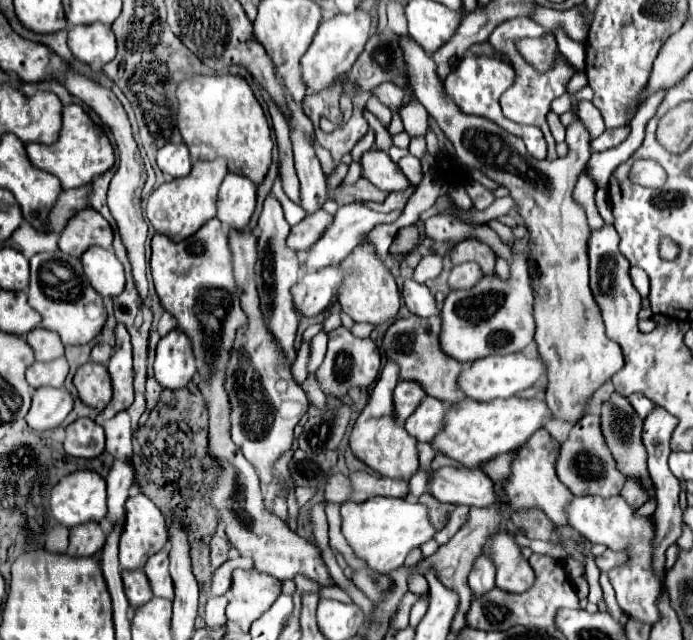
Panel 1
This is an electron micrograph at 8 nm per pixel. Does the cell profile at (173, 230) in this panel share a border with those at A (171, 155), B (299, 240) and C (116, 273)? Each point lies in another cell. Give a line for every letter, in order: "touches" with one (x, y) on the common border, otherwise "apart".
A: touches (182, 176)
B: apart
C: apart

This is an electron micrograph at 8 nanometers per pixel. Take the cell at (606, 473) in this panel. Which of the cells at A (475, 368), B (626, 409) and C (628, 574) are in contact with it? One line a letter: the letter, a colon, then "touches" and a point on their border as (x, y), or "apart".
A: apart
B: touches (614, 457)
C: touches (597, 495)

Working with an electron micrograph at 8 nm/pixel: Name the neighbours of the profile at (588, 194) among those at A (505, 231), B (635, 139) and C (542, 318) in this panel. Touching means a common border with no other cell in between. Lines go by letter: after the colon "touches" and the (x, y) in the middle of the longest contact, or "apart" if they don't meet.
A: apart
B: touches (591, 179)
C: touches (579, 203)

